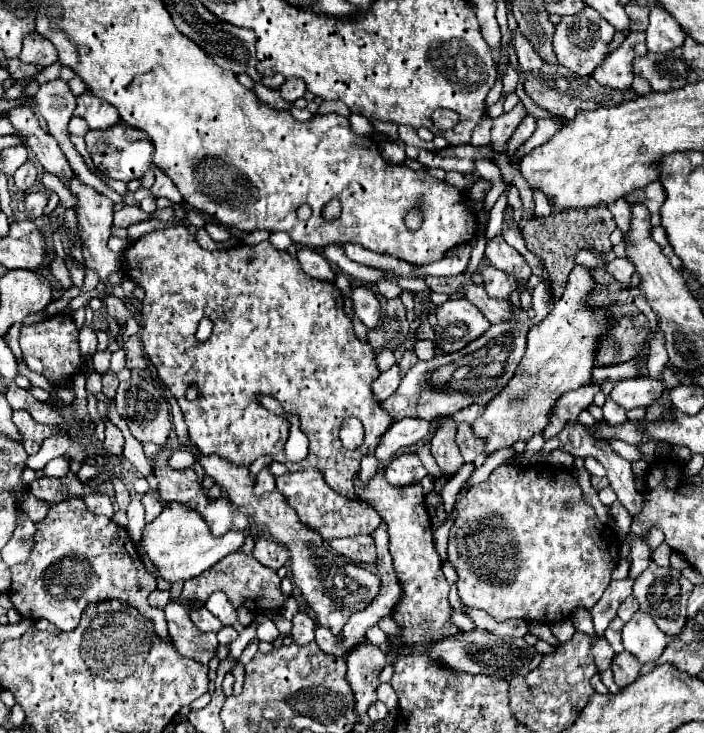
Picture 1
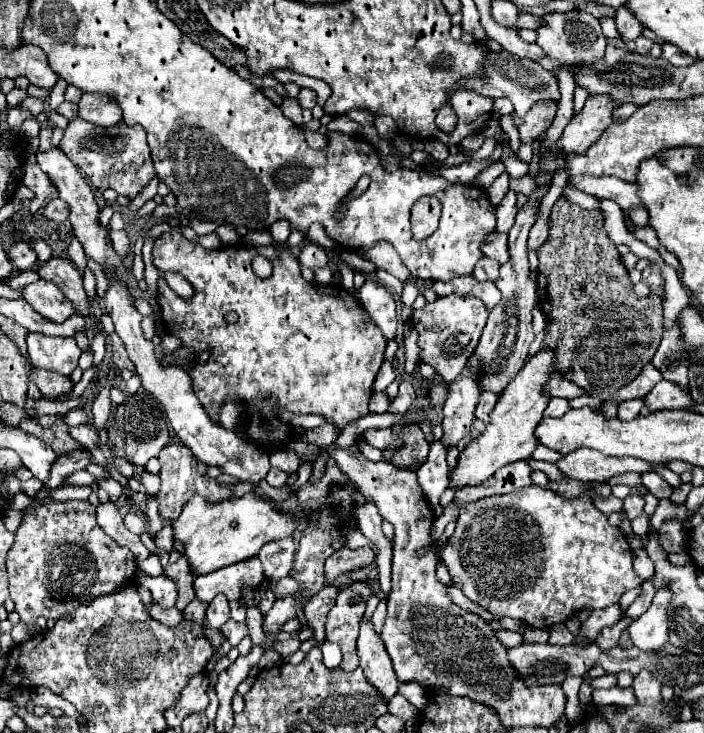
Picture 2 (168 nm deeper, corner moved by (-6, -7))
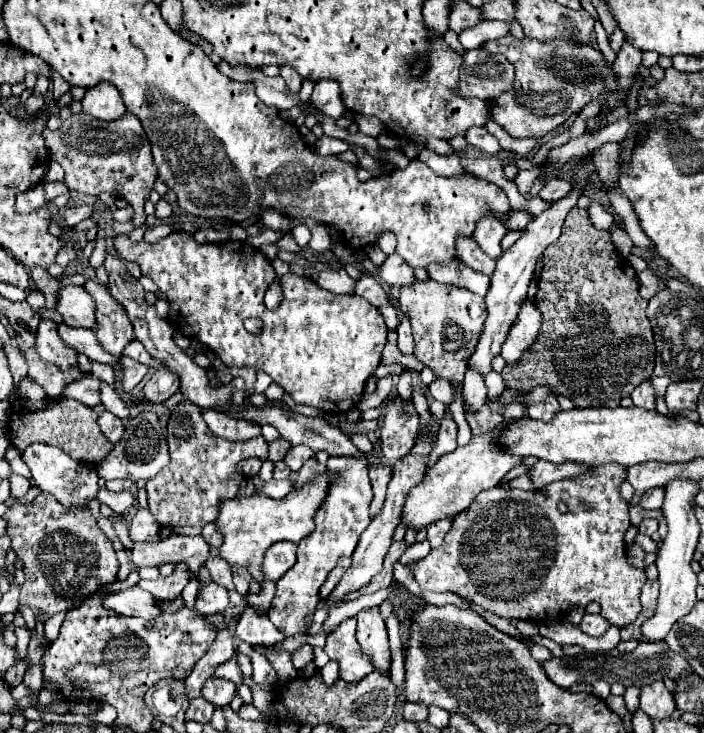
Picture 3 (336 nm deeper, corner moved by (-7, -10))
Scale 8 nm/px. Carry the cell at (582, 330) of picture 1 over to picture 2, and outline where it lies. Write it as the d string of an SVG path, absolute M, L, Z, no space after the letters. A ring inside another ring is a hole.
M541 351L525 363L525 367L519 371L519 375L503 391L499 403L495 405L495 409L491 413L491 421L489 421L487 429L459 453L455 469L449 471L449 485L447 485L449 489L481 485L483 481L493 477L497 469L501 469L509 463L515 463L515 461L523 461L535 451L539 441L535 439L533 433L549 403L549 395L543 393L543 387L549 381L549 377L553 375L553 363L555 363L553 351Z

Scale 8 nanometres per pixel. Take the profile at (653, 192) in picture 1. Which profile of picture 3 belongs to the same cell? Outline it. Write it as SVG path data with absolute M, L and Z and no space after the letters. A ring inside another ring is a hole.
M552 178L552 180L540 190L540 198L544 198L544 200L560 200L560 198L568 196L568 190L572 190L572 182L570 182L570 180Z

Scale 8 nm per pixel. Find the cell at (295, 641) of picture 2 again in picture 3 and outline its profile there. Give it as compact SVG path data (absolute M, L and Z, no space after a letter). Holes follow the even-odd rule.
M310 644L300 646L300 648L294 650L294 654L292 654L292 664L294 664L294 668L304 668L310 660L312 660L312 646L310 646Z

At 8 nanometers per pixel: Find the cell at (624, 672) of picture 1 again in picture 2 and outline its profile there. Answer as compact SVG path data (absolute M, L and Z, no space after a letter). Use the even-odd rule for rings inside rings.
M641 671L633 681L633 691L639 705L659 705L661 687L661 681L655 679L649 671Z

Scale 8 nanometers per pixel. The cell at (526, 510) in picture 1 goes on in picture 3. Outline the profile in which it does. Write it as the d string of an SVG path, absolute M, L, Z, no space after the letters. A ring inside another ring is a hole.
M618 464L596 466L592 474L584 474L576 480L554 482L544 490L512 490L492 488L480 492L468 510L454 518L450 532L442 546L430 550L414 568L418 584L432 592L452 592L468 598L488 612L502 618L520 618L526 622L552 622L566 616L574 606L586 606L598 602L604 618L614 626L630 624L640 606L640 588L648 580L644 570L634 568L626 558L624 532L628 522L628 504L620 498L620 484L624 482L626 468ZM564 502L568 512L560 512L558 504Z

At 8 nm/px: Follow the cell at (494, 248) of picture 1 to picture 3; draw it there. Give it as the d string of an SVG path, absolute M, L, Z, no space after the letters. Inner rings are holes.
M482 218L476 226L476 232L474 232L474 238L476 242L480 244L480 248L492 258L500 258L502 254L502 246L500 246L500 240L504 238L508 230L504 228L504 224L498 220L498 218Z

